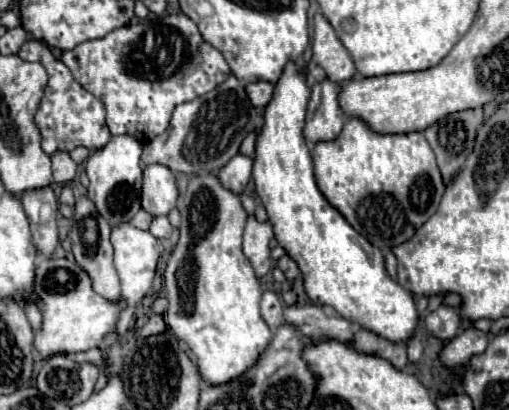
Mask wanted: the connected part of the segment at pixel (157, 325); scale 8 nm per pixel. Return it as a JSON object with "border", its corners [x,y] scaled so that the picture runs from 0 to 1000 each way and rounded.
{"border":[[[301,766],[301,771],[293,776],[293,785],[289,785],[281,800],[273,800],[273,815],[285,824],[285,820],[312,815],[312,810],[324,810],[324,805],[332,805],[332,800],[324,795],[324,785],[320,785],[320,771],[312,771],[312,766]]]}

